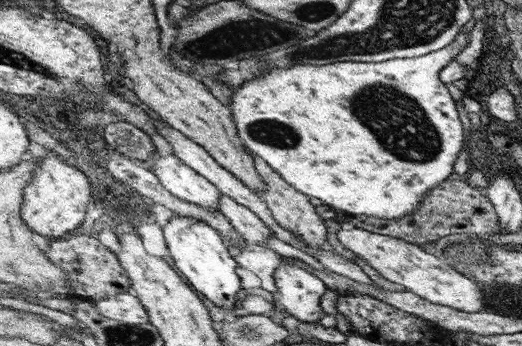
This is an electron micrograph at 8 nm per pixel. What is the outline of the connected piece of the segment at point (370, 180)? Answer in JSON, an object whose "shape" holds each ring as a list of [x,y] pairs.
{"shape":[[[461,30],[449,46],[414,58],[395,58],[379,63],[339,61],[329,65],[299,63],[291,67],[271,67],[265,75],[233,89],[229,107],[239,138],[291,187],[321,199],[334,210],[379,219],[401,219],[411,215],[425,195],[441,186],[453,173],[459,147],[463,145],[465,133],[457,105],[443,85],[441,73],[451,61],[461,59],[461,50],[469,42],[469,33]]]}

